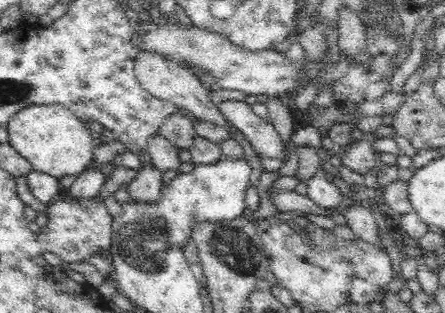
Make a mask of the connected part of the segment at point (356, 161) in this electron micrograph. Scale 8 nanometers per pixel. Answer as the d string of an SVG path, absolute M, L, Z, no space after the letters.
M363 135L360 140L337 150L341 164L350 171L364 176L374 165L373 140L371 135Z

